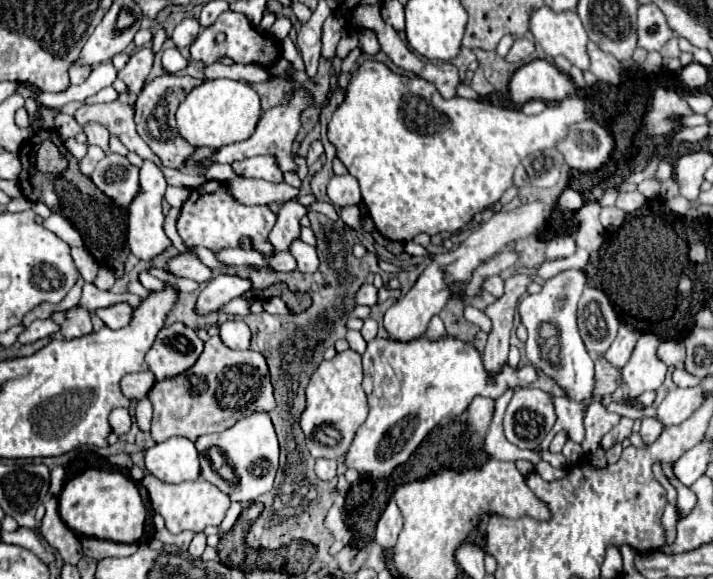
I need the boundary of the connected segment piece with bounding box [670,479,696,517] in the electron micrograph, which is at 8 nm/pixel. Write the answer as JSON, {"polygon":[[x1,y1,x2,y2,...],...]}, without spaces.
{"polygon":[[670,479,670,481,676,483,676,491,678,491,678,505,676,505,678,507,678,515,686,517,694,509,694,505,696,505,696,493,690,491,688,487,680,485,678,479]]}

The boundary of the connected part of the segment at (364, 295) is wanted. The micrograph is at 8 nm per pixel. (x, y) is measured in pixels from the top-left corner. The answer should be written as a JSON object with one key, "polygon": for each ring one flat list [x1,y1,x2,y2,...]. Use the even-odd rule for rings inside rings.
{"polygon":[[364,283,358,291,356,291,356,303,358,305,368,305,372,307,376,303,376,287,370,283]]}

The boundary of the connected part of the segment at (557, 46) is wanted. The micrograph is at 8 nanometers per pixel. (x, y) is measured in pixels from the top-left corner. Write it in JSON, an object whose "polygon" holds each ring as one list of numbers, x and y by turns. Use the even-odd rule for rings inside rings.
{"polygon":[[542,7,534,11,530,19,530,31,546,55,562,55,580,71,588,71,588,35,580,23,580,17,574,11,556,13,548,7]]}

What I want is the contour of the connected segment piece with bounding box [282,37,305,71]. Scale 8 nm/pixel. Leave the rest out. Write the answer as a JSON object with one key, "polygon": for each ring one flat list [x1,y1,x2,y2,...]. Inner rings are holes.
{"polygon":[[286,37,282,41,282,49,284,52,283,53,284,58,290,61,290,63,292,63,292,66,296,70,300,70,300,71,305,70,303,59,299,51,297,50,297,48,295,47,295,45,293,44,293,42,291,41,289,37]]}

